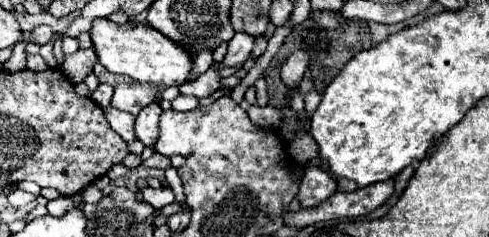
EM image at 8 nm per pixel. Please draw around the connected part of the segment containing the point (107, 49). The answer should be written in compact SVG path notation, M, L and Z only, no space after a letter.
M95 18L91 28L91 40L99 62L113 74L125 74L137 82L149 82L157 86L181 86L193 72L195 58L185 46L175 46L171 38L165 38L149 24L127 22L117 24L109 18Z

